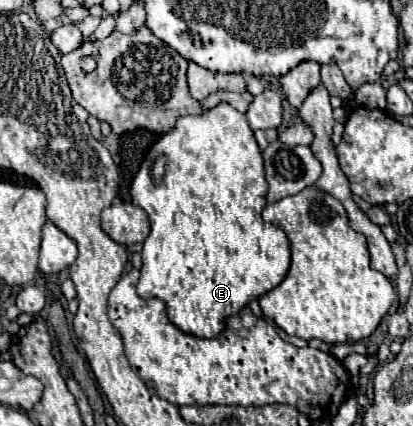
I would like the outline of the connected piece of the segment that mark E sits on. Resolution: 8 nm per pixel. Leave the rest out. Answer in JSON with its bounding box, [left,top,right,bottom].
[130,102,290,338]

